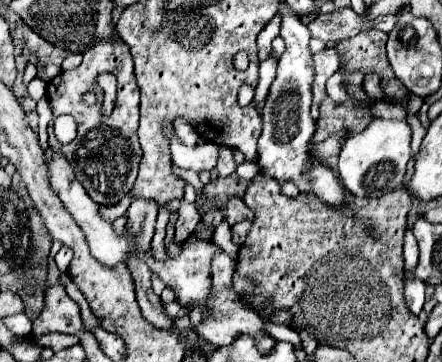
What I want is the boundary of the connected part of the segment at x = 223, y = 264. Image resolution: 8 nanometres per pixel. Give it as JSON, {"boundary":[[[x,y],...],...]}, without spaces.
{"boundary":[[[225,252],[217,254],[215,260],[213,260],[213,286],[215,286],[215,290],[231,286],[233,272],[235,272],[233,260]]]}

